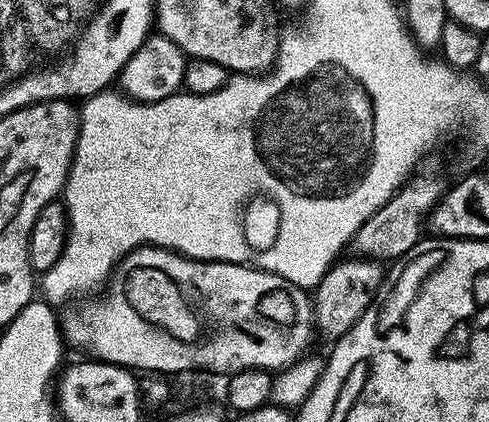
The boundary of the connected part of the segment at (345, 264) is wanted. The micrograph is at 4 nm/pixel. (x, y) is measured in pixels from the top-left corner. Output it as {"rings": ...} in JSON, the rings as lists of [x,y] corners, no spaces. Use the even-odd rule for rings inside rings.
{"rings":[[[351,256],[351,259],[345,259],[340,259],[330,265],[324,278],[316,285],[313,292],[314,325],[320,337],[322,334],[323,337],[329,339],[329,342],[335,342],[353,328],[355,322],[376,300],[380,288],[385,282],[382,263],[360,256]]]}

